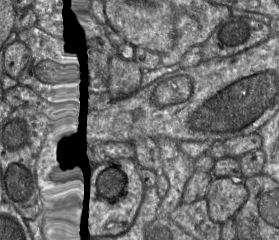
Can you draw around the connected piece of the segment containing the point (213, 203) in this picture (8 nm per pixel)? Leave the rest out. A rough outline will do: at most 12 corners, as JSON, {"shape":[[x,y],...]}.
{"shape":[[213,178],[206,195],[210,217],[234,218],[248,195],[243,180]]}

